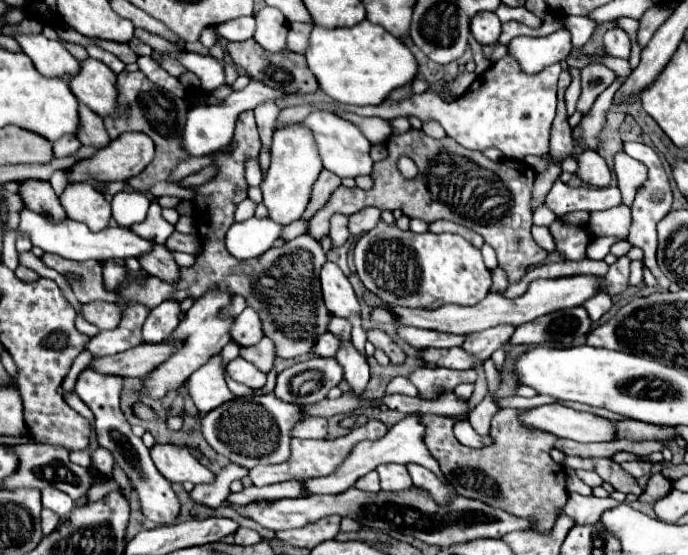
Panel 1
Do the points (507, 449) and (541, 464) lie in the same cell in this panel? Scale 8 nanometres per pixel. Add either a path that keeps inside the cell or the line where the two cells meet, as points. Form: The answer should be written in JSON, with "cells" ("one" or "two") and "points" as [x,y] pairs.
{"cells":"one","points":[[524,456]]}

